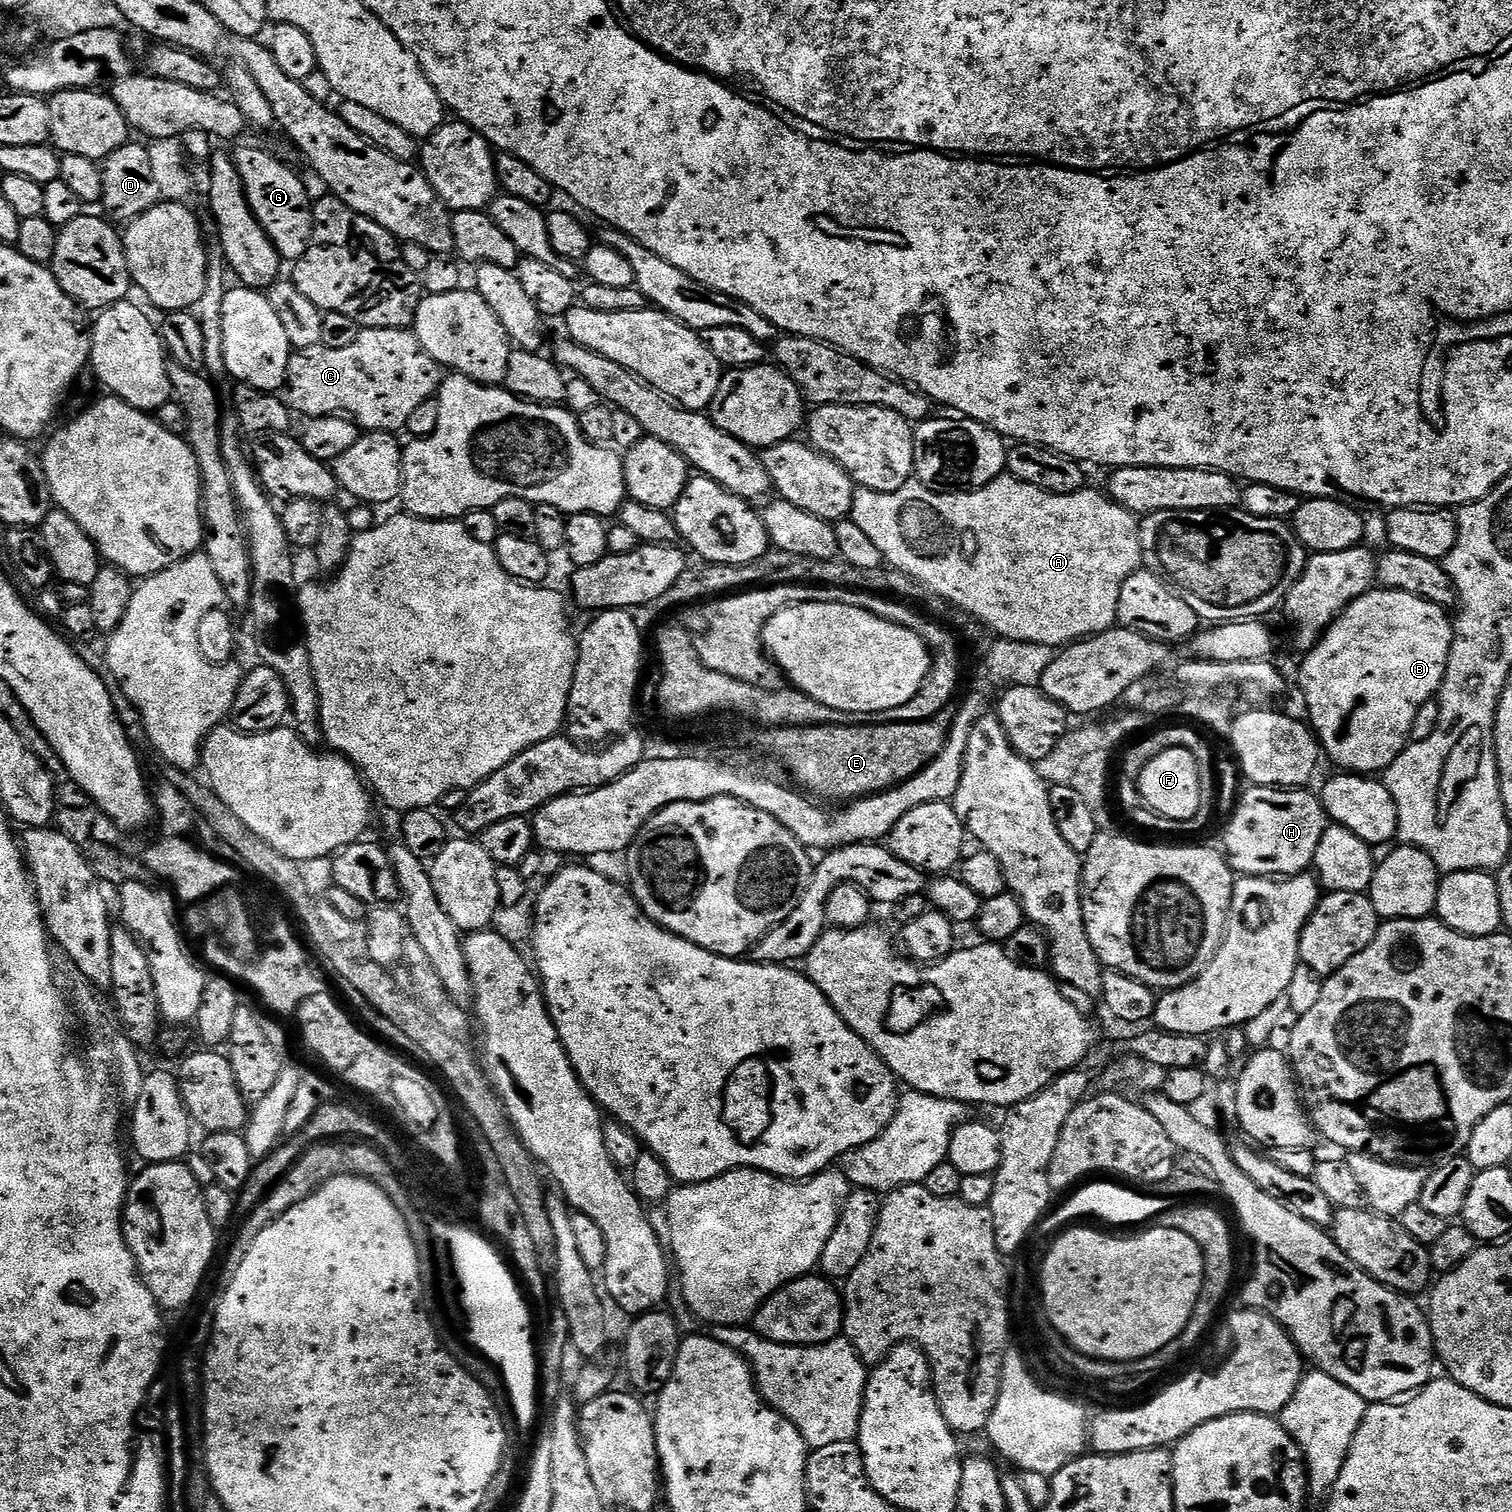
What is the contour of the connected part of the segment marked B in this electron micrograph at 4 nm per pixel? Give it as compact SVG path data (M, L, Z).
M1381 586L1373 587L1366 594L1362 594L1354 602L1350 602L1347 608L1333 620L1332 625L1327 628L1323 636L1316 641L1313 648L1307 649L1304 661L1300 664L1300 688L1304 691L1304 704L1308 707L1307 719L1310 727L1322 749L1323 755L1328 756L1337 764L1337 769L1343 770L1348 774L1380 774L1384 769L1390 767L1402 754L1410 743L1414 717L1418 715L1418 710L1428 700L1433 699L1439 693L1446 666L1450 658L1450 650L1454 639L1454 624L1449 614L1443 607L1428 601L1424 597L1415 596L1412 593L1400 592L1398 589L1384 588Z

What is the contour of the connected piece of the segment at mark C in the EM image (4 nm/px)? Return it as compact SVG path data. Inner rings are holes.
M365 328L360 331L358 338L354 338L354 342L350 342L350 346L345 346L342 350L330 350L323 346L317 346L315 348L301 348L293 351L288 363L288 379L286 381L286 393L288 392L288 396L286 395L286 400L299 415L301 412L304 418L343 414L345 417L351 418L355 423L359 424L361 429L370 432L390 432L396 434L399 433L399 428L400 431L407 429L410 422L410 414L414 414L414 409L417 406L422 406L422 402L431 400L437 395L441 379L441 365L437 364L434 358L430 358L430 354L426 354L426 350L418 342L415 331L407 328Z

